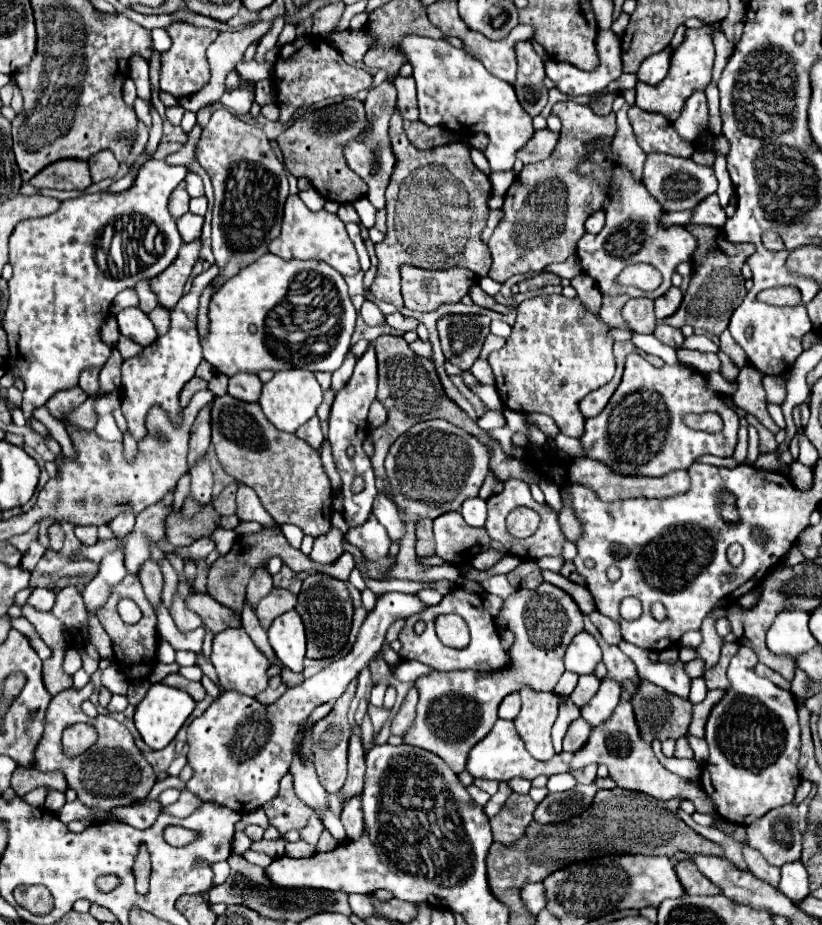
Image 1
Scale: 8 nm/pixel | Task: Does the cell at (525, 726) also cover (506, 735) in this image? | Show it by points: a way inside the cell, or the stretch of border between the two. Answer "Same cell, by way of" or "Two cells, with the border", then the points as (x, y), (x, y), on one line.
Two cells, with the border (514, 721), (518, 736), (524, 742), (526, 750), (536, 760), (548, 761), (557, 753)

